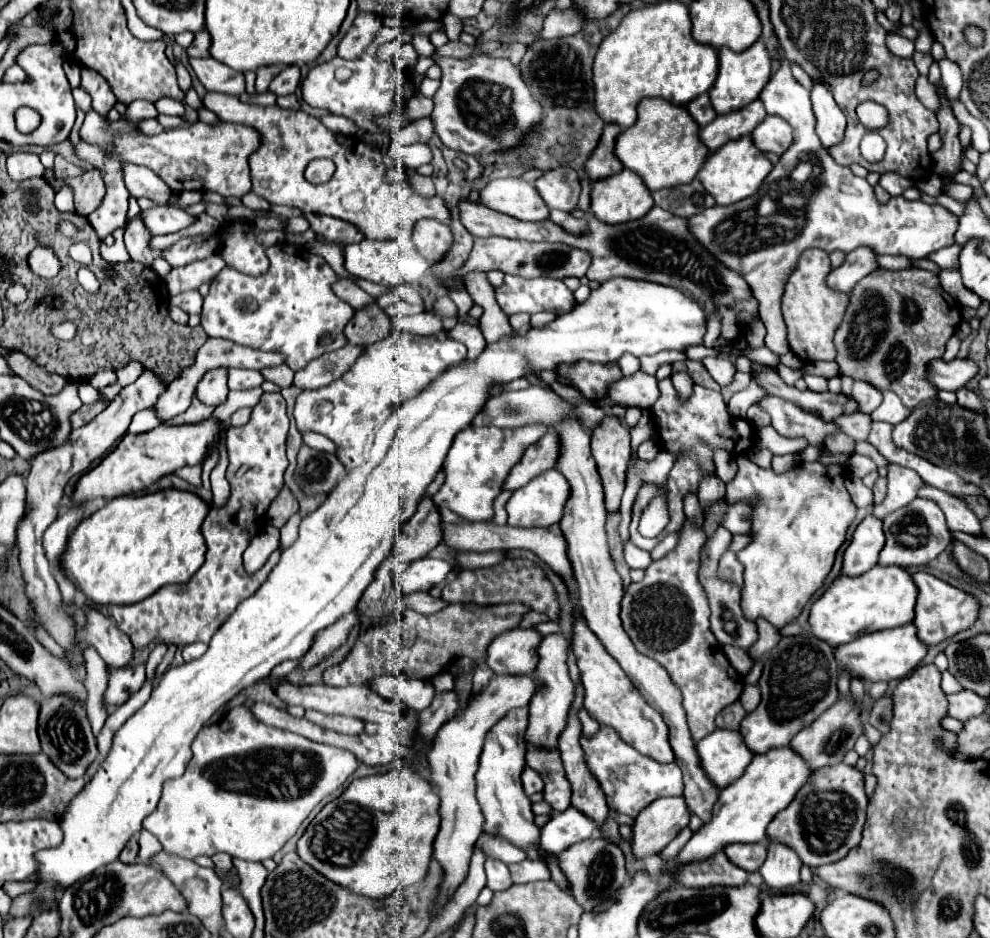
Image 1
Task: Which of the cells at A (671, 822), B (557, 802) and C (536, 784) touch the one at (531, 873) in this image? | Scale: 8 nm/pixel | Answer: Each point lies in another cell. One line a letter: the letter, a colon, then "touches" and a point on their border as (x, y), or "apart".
A: apart
B: apart
C: apart

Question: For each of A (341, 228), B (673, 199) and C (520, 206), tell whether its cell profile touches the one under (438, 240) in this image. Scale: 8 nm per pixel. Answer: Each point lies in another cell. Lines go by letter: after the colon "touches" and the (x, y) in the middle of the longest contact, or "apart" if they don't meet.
A: apart
B: apart
C: apart

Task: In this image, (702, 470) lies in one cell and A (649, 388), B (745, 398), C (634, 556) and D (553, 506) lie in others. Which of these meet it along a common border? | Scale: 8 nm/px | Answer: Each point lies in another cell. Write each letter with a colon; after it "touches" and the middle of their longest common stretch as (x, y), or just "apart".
A: touches (658, 396)
B: touches (731, 415)
C: touches (638, 547)
D: apart

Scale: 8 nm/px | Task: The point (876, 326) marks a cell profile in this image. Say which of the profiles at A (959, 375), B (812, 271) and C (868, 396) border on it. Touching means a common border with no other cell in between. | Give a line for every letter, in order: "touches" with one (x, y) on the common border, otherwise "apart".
A: touches (927, 376)
B: touches (839, 325)
C: touches (869, 384)

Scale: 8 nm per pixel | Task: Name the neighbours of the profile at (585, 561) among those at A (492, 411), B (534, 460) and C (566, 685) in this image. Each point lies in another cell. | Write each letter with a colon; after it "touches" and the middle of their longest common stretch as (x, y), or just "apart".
A: touches (563, 419)
B: touches (558, 445)
C: apart

